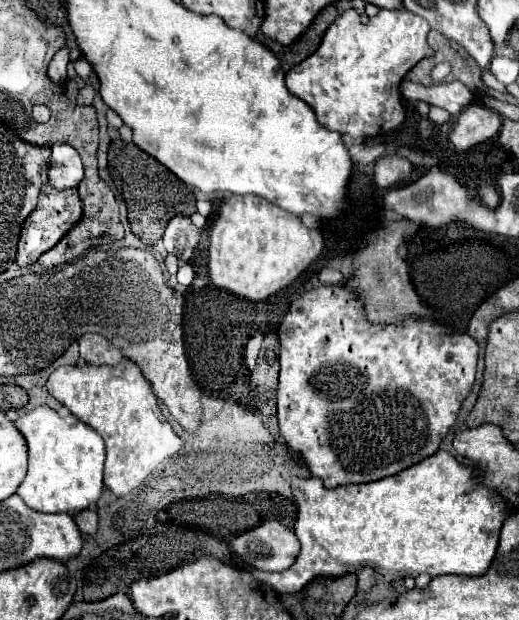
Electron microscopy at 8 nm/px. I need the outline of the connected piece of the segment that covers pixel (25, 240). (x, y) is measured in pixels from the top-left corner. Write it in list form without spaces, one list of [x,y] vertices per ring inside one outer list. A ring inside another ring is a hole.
[[[46,183],[40,191],[36,209],[28,215],[26,223],[22,225],[16,263],[20,267],[30,267],[32,263],[36,263],[36,259],[42,253],[46,253],[48,249],[52,249],[72,227],[76,227],[80,223],[82,217],[84,217],[84,203],[82,203],[78,191],[54,191],[54,187],[50,187],[50,183]]]

